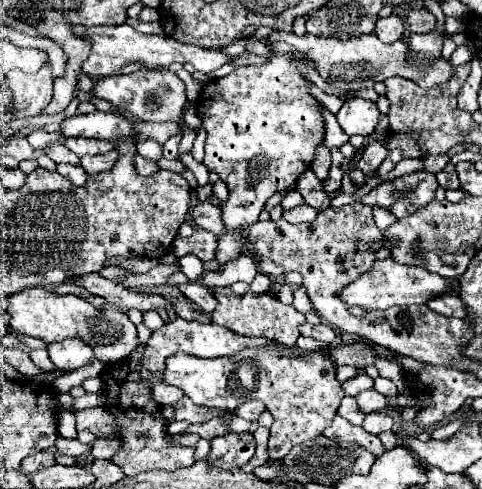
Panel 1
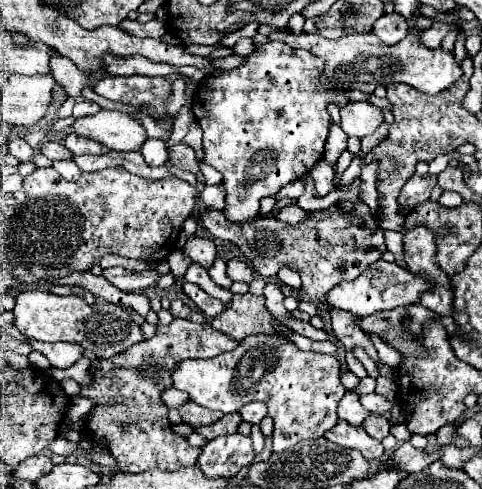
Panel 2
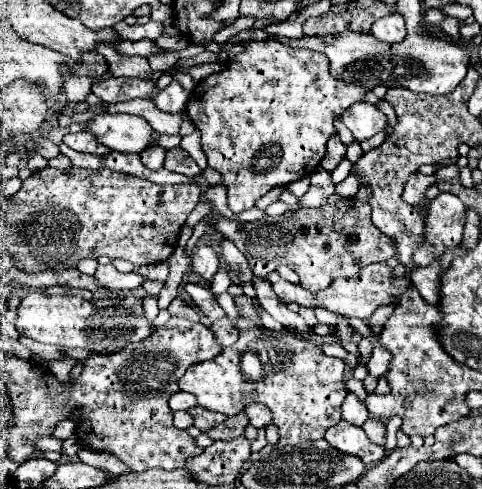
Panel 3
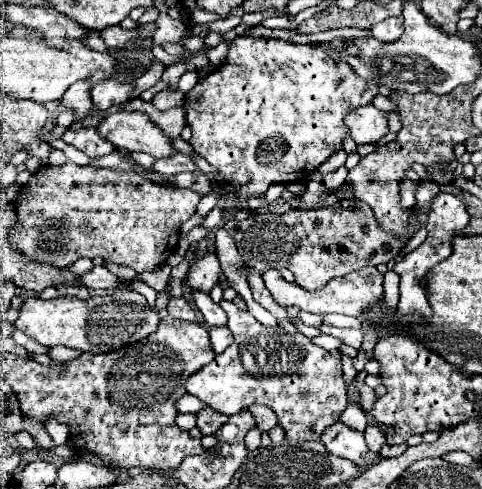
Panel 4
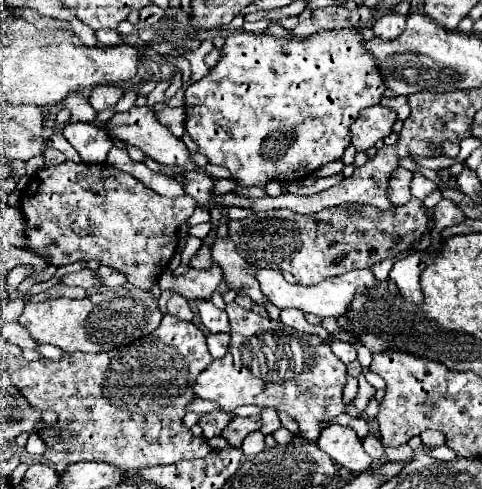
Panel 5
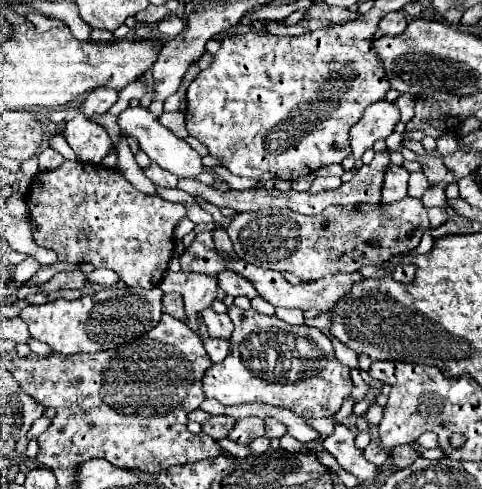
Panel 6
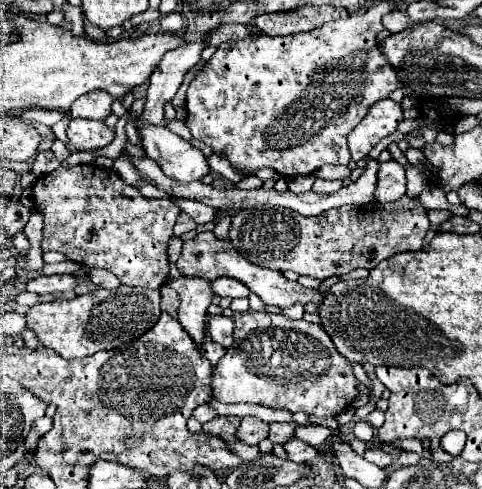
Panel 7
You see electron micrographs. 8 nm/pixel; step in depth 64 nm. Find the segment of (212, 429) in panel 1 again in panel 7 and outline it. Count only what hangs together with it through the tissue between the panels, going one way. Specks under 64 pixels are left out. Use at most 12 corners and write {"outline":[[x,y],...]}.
{"outline":[[252,416],[242,418],[240,442],[260,444],[268,438],[268,424]]}

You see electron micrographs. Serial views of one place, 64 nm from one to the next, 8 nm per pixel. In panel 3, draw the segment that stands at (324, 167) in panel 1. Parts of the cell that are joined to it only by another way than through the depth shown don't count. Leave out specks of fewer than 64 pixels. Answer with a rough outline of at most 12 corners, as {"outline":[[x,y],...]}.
{"outline":[[312,172],[300,208],[320,208],[334,194],[330,172]]}

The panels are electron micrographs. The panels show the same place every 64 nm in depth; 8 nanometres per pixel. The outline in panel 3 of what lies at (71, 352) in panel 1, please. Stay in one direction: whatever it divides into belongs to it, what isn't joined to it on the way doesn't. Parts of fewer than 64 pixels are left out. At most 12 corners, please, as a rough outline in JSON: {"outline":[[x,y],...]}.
{"outline":[[18,338],[32,354],[42,360],[64,360],[60,348]]}

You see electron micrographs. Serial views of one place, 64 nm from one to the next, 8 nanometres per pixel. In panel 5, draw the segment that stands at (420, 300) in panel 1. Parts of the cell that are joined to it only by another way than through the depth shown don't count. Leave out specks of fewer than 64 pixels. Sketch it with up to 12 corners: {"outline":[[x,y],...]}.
{"outline":[[368,268],[314,286],[280,270],[256,270],[276,308],[342,316],[356,292],[376,284]]}

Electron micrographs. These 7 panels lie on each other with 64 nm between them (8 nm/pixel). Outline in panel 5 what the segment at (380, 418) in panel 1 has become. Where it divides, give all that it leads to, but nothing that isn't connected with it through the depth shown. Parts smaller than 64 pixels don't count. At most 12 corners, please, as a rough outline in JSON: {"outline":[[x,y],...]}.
{"outline":[[368,434],[364,450],[372,460],[384,458],[384,446]]}

